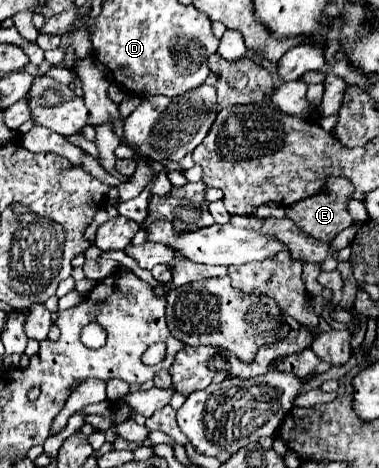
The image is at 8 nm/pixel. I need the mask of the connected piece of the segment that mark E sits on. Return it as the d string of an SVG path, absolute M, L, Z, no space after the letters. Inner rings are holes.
M327 177L321 193L305 197L293 205L287 205L285 213L299 229L305 229L305 233L309 233L313 237L321 237L321 241L331 241L339 231L343 231L345 227L349 227L353 223L353 217L347 211L347 205L353 199L353 193L355 193L355 185L349 179Z

